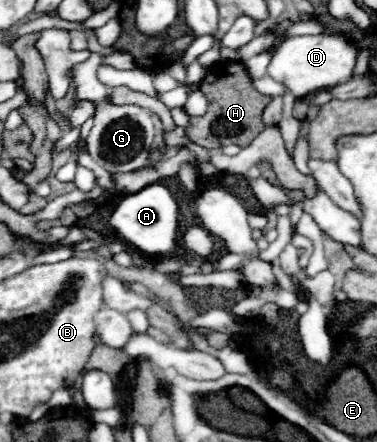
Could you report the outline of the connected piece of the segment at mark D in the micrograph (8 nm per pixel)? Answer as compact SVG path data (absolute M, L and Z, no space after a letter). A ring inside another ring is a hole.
M328 34L292 36L286 38L274 52L272 62L268 66L268 74L276 82L282 82L296 98L302 98L318 88L324 90L350 82L354 78L356 58L358 50L342 36L328 36Z

